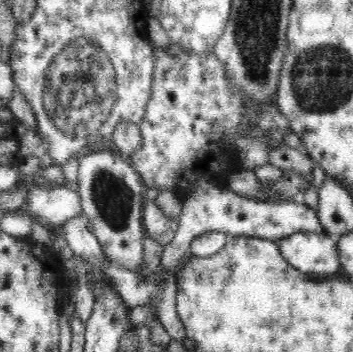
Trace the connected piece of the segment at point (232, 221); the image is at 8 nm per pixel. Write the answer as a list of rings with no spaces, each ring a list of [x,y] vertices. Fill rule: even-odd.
[[[198,174],[190,196],[182,201],[179,226],[173,240],[164,247],[160,269],[166,274],[175,274],[184,256],[189,253],[190,244],[198,237],[218,231],[228,237],[246,236],[246,238],[268,239],[280,241],[287,236],[297,233],[323,233],[318,214],[306,206],[304,202],[298,204],[292,200],[277,202],[248,199],[229,188],[220,188],[213,182],[207,181],[205,174]]]

